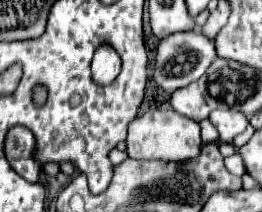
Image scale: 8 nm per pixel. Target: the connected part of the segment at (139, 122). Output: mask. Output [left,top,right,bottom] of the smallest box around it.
[127,109,201,161]

